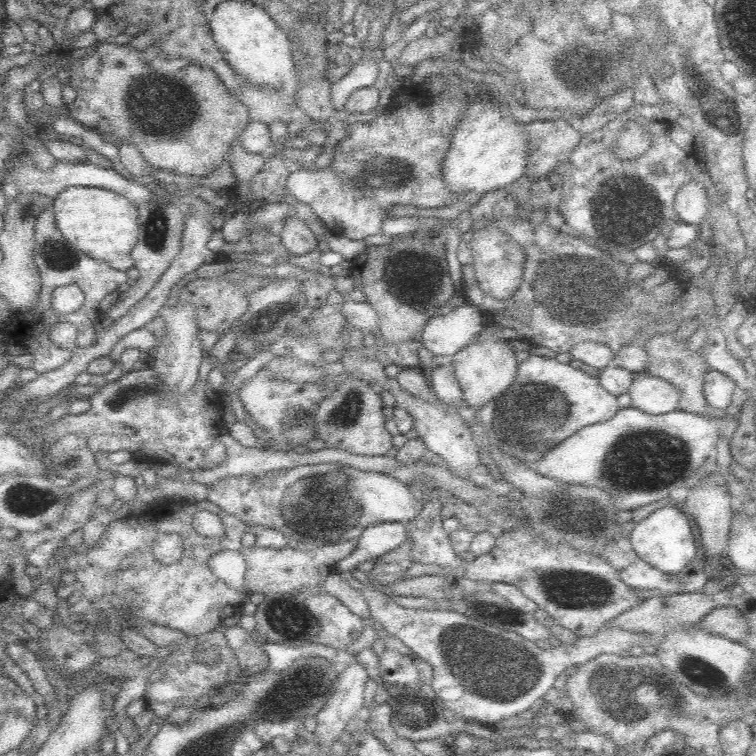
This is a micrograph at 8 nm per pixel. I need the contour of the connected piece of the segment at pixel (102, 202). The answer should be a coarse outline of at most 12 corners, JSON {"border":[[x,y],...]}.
{"border":[[74,186],[52,208],[76,250],[134,266],[136,204]]}

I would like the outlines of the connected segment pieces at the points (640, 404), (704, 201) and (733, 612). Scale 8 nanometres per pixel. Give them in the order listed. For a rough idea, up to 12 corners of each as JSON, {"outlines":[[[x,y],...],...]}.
{"outlines":[[[640,374],[628,394],[634,408],[654,416],[678,410],[680,390]],[[688,182],[676,196],[676,220],[700,224],[708,218],[706,188]],[[730,604],[706,614],[710,634],[746,644],[748,620]]]}

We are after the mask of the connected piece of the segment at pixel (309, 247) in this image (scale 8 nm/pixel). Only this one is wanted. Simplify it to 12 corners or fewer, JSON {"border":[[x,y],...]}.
{"border":[[290,218],[282,230],[284,254],[304,256],[318,250],[306,220]]}

